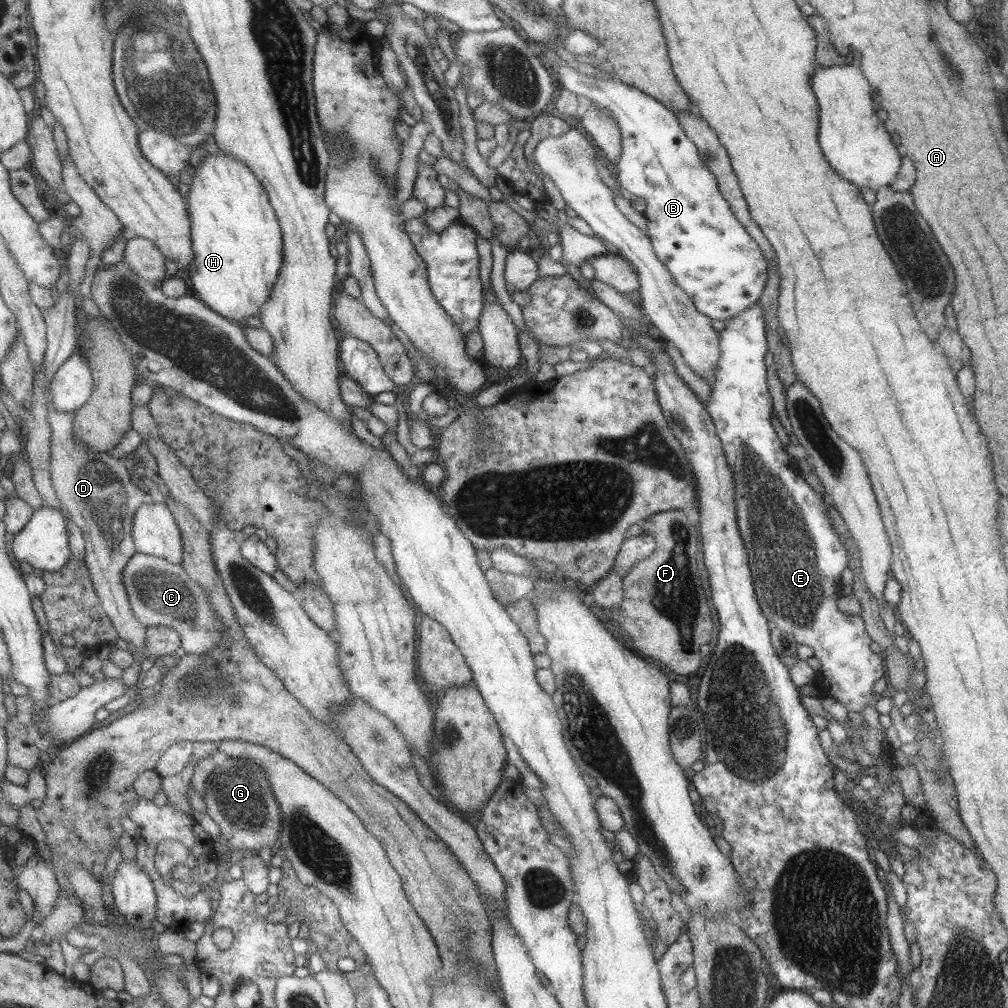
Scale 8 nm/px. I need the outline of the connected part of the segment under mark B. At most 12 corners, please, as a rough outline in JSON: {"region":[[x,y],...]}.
{"region":[[533,45],[559,87],[606,108],[613,176],[695,308],[758,302],[759,246],[671,110]]}

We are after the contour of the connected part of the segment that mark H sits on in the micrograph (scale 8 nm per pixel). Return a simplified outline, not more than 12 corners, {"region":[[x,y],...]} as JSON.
{"region":[[227,152],[194,169],[185,279],[258,317],[282,264],[267,193]]}

